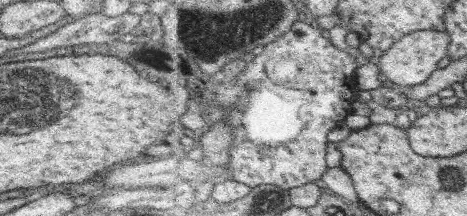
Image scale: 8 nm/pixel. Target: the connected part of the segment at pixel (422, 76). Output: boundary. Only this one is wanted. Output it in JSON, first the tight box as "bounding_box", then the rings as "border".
{"bounding_box":[377,30,451,87],"border":[[[422,30],[421,32],[411,32],[395,45],[383,53],[379,53],[377,61],[382,73],[388,81],[398,85],[398,87],[413,87],[426,84],[431,75],[438,69],[439,61],[450,55],[451,36],[447,32],[435,30]]]}

